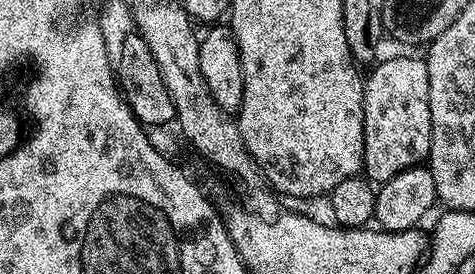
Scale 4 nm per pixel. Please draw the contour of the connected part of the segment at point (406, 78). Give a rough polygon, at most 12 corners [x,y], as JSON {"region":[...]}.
{"region":[[426,59],[366,73],[363,172],[376,185],[431,155]]}

